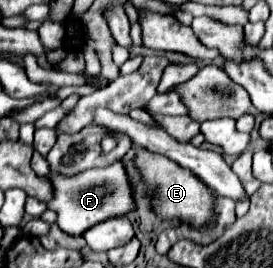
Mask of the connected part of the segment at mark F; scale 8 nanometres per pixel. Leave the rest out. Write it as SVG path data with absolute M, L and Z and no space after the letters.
M34 151L32 169L36 171L38 177L44 177L50 181L50 185L54 189L54 197L52 197L54 201L48 201L46 205L48 205L48 209L58 213L56 225L68 235L82 235L92 225L98 225L110 217L128 217L132 211L136 211L130 183L122 181L122 169L124 169L122 161L118 161L118 165L114 163L114 169L118 169L118 173L114 173L114 175L108 175L110 167L106 167L106 169L90 169L76 177L62 177L62 175L54 175L50 171L48 161L38 151Z

